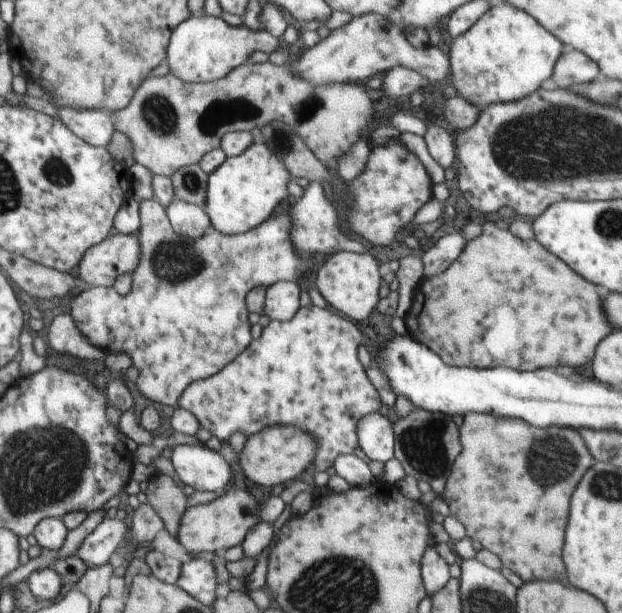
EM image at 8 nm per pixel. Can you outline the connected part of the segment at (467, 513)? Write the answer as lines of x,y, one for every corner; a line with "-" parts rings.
477,412
466,413
458,430
462,450
441,493
443,501
449,506
450,515
463,523
469,539
479,541
483,548
495,553
503,567
519,575
525,584
537,579
555,579
567,585
569,581
561,549
565,543
569,497
583,473
595,463
581,434
575,429
539,429
517,418
504,419

